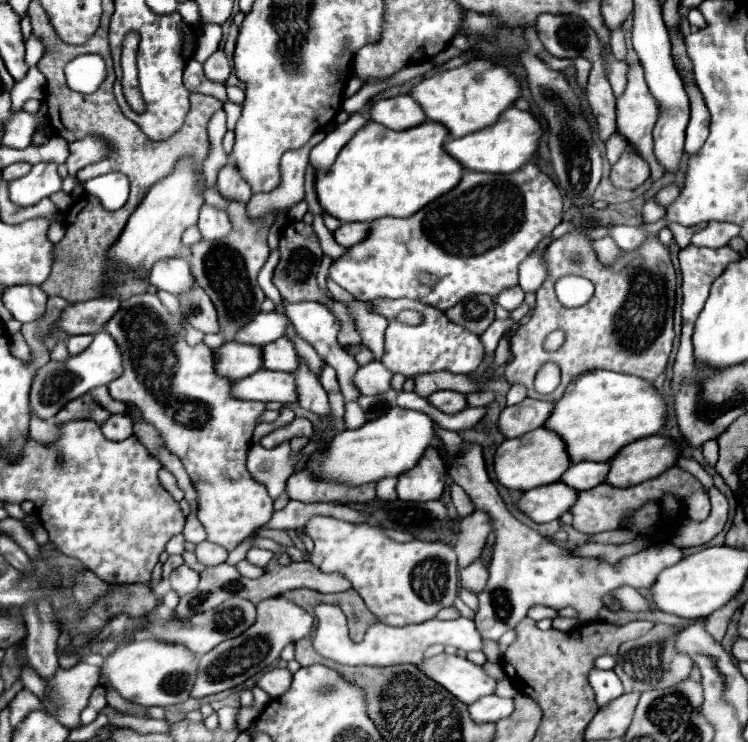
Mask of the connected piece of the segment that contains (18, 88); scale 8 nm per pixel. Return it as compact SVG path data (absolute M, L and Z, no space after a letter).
M34 66L28 70L24 80L16 82L16 86L12 90L12 106L14 106L14 110L20 110L26 100L30 100L30 98L44 100L44 96L46 96L46 80L44 80L42 72Z

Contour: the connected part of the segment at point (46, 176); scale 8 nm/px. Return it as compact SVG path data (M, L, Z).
M40 162L30 170L28 176L8 182L10 200L18 206L32 206L42 198L58 192L62 186L62 178L58 176L56 168L58 166L54 162Z

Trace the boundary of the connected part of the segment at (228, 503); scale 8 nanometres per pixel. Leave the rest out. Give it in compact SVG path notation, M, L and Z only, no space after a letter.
M142 294L142 296L132 296L132 298L124 300L124 302L120 304L120 310L106 322L104 330L106 330L106 332L114 338L114 342L118 344L118 348L120 348L120 352L122 352L122 366L124 366L122 376L118 376L116 380L112 380L112 384L108 386L110 396L112 396L114 400L120 400L120 402L130 402L130 400L132 400L132 402L142 410L144 420L150 422L150 424L154 424L154 428L158 428L158 432L162 432L162 440L166 440L166 446L170 448L170 452L174 452L174 454L182 460L182 464L184 464L188 476L192 478L192 482L194 482L194 486L196 486L196 492L198 492L198 520L202 522L204 530L208 532L208 540L214 542L214 544L224 546L224 548L228 548L228 550L234 550L244 538L248 538L252 532L256 532L258 528L262 528L262 526L270 520L270 516L272 516L272 498L268 496L266 488L264 488L262 484L258 484L258 482L250 476L250 472L246 470L246 456L248 456L248 450L250 450L250 444L252 444L252 432L254 432L254 428L256 428L258 416L266 410L264 404L262 404L262 402L242 402L242 400L232 398L232 396L230 396L230 390L232 390L232 384L234 384L234 382L214 374L214 368L212 368L212 350L210 350L204 342L200 342L200 344L196 344L196 346L190 346L190 344L186 342L186 338L184 338L182 326L174 320L174 316L166 310L166 306L164 306L164 304L158 300L158 296L154 296L154 294Z

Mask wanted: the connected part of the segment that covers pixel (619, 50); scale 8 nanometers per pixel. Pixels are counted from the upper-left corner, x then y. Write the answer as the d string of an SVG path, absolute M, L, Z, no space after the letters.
M618 28L618 30L614 30L614 32L610 34L610 48L612 48L612 54L614 54L614 58L616 58L616 60L626 62L628 48L626 48L624 34L622 34L622 30L620 30L620 28Z

